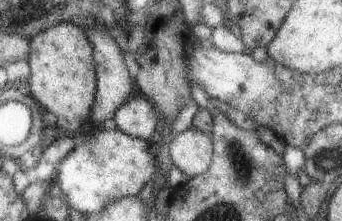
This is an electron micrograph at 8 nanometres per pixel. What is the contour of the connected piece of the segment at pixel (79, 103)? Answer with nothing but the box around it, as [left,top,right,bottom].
[29,21,96,134]

